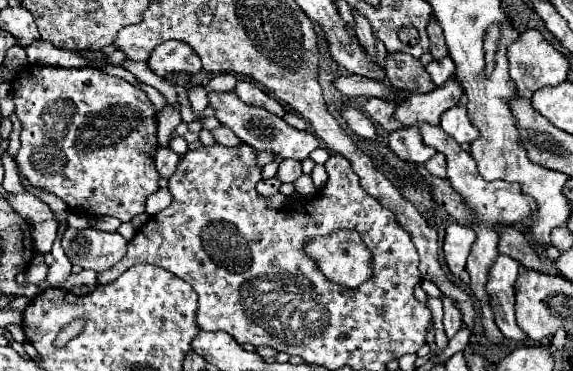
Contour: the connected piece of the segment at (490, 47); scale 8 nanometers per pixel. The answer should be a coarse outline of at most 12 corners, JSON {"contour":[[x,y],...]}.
{"contour":[[494,23],[484,35],[484,73],[492,73],[500,27]]}

